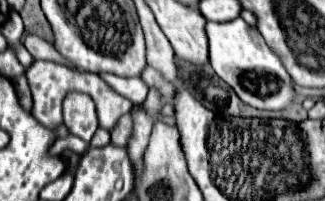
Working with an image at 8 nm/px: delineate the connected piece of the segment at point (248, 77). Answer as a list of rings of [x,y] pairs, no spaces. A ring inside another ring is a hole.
[[[242,18],[230,22],[206,22],[210,44],[210,64],[214,72],[238,94],[238,98],[260,110],[282,110],[294,100],[292,78],[286,74],[280,58],[266,46],[262,34],[248,26]]]

